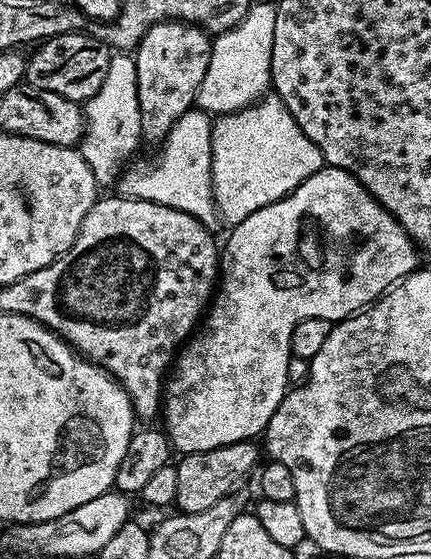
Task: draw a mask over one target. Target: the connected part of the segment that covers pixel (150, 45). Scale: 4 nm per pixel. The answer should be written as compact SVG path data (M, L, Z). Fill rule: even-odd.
M160 22L145 33L135 51L135 61L141 137L146 143L164 142L175 120L179 120L183 112L194 109L197 89L207 73L212 47L210 35L189 22Z

